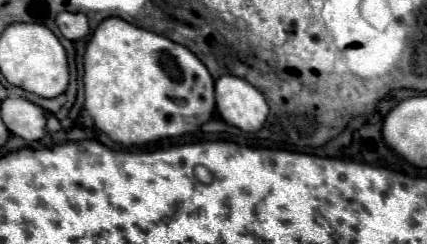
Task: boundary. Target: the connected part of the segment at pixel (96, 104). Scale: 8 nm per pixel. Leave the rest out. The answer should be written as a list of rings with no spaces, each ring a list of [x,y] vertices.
[[[119,17],[103,19],[93,31],[83,55],[83,69],[85,109],[93,117],[95,125],[121,145],[141,145],[165,137],[193,133],[215,112],[213,77],[187,47],[177,45],[163,35],[133,27]]]

